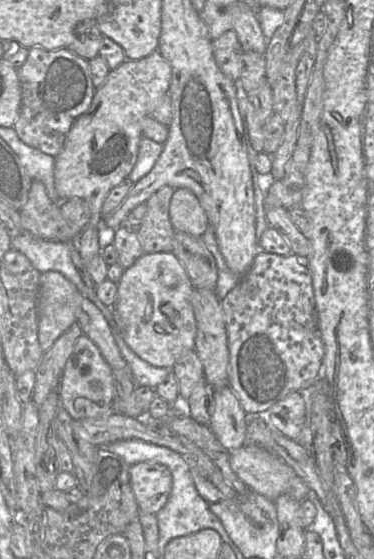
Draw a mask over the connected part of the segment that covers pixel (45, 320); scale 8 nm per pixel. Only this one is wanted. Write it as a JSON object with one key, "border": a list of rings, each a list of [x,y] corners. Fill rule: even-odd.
{"border":[[[59,272],[41,273],[38,290],[38,339],[43,352],[77,320],[79,292]]]}

